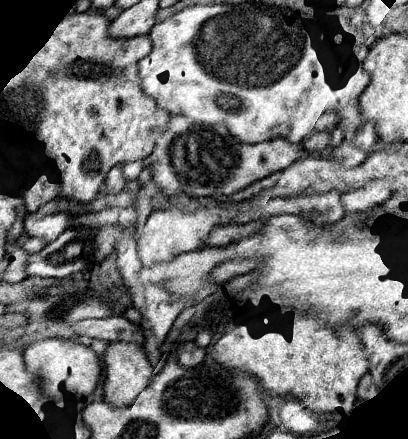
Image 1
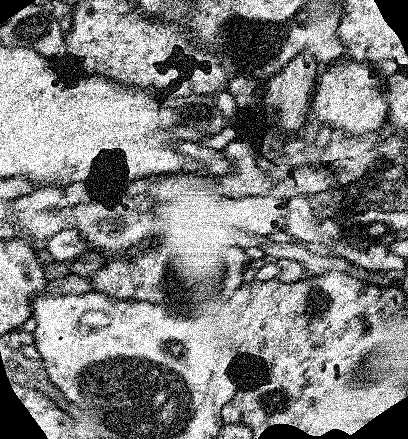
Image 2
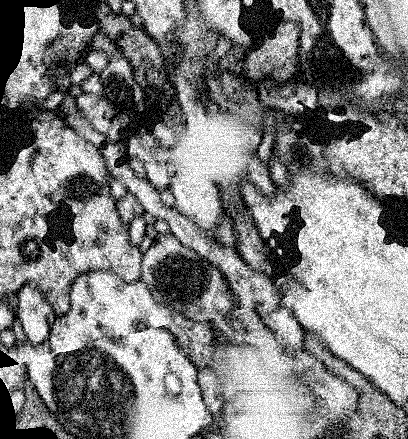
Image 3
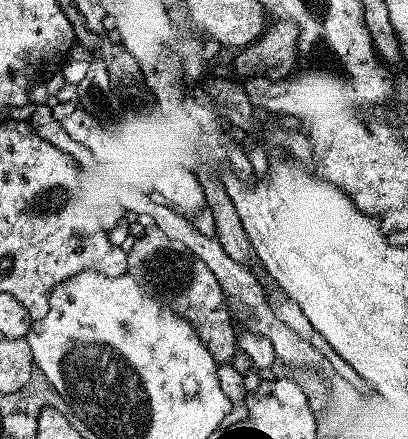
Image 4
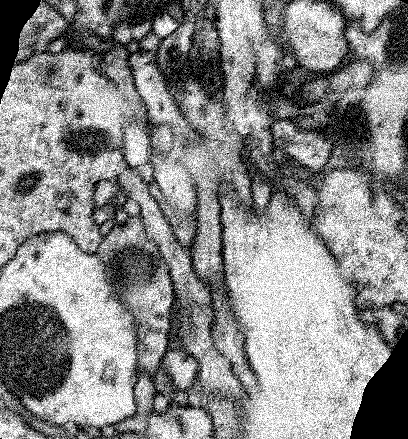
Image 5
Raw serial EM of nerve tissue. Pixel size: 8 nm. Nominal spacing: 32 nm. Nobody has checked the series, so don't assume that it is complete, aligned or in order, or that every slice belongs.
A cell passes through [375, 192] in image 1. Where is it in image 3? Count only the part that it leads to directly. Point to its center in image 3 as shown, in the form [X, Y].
[279, 323]

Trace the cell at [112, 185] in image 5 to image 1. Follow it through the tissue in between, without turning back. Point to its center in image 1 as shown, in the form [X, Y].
[115, 179]

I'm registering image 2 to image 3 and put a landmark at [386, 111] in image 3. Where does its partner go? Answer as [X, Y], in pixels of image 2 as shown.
[186, 26]

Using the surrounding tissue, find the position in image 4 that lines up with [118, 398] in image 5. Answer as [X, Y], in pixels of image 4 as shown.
[209, 406]

